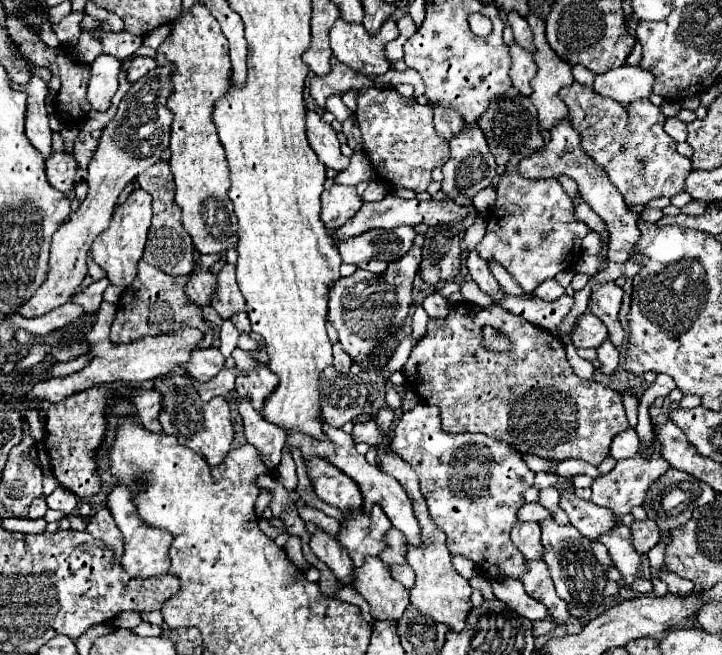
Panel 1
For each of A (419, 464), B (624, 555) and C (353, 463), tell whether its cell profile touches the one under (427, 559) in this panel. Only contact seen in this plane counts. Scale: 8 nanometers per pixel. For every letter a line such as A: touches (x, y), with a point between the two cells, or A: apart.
A: touches (423, 497)
B: apart
C: touches (412, 504)

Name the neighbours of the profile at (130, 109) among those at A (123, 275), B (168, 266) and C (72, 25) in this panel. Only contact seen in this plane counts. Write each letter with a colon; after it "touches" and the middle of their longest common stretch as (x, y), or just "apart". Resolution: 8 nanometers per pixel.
A: touches (104, 229)
B: touches (147, 168)
C: apart

